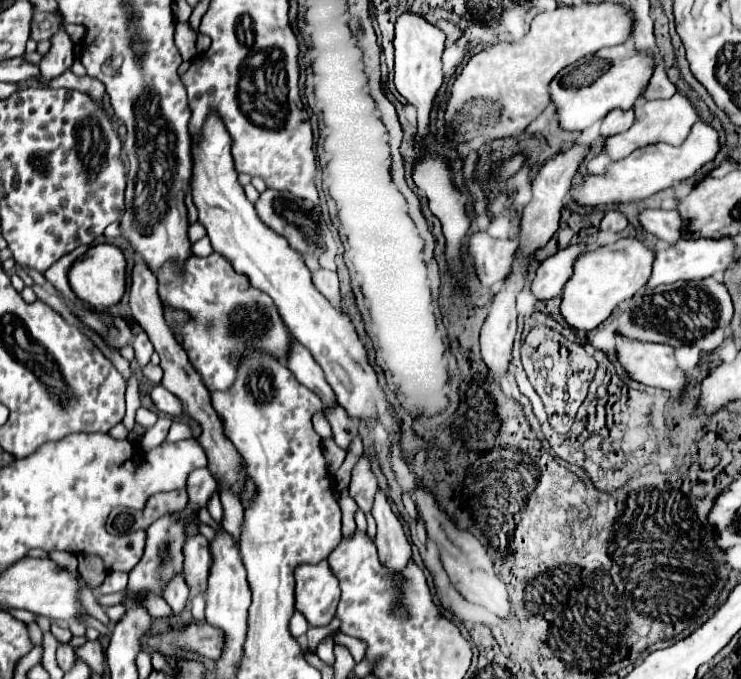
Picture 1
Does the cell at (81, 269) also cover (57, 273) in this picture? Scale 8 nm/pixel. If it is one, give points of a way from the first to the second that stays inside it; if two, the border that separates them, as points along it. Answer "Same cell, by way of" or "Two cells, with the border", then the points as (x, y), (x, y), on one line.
Two cells, with the border (83, 305), (83, 302), (77, 299), (69, 285), (68, 272), (71, 265), (78, 258), (84, 256), (90, 249), (90, 246)

